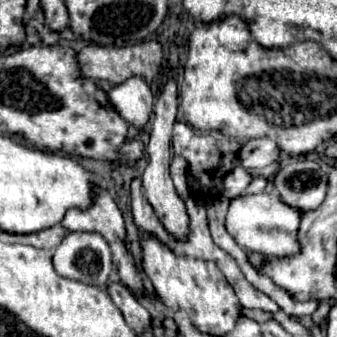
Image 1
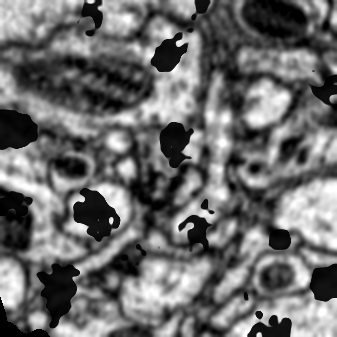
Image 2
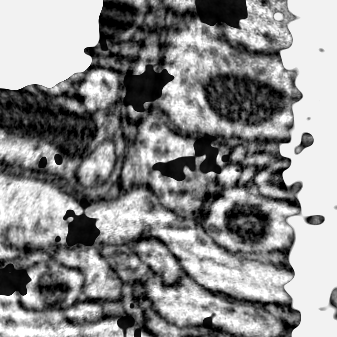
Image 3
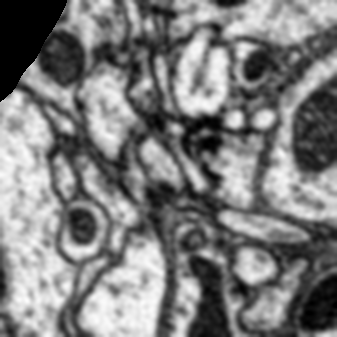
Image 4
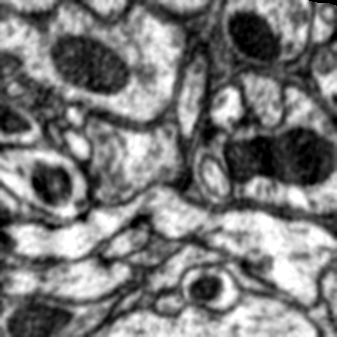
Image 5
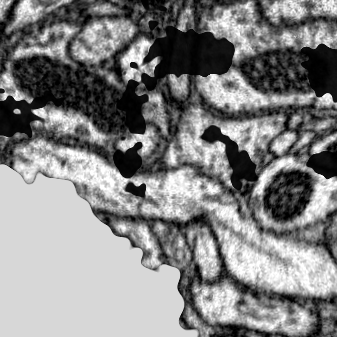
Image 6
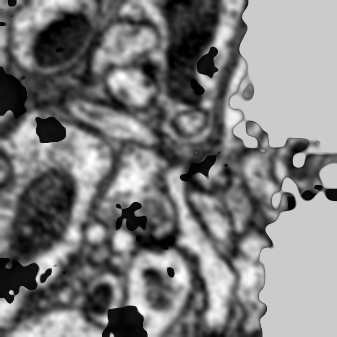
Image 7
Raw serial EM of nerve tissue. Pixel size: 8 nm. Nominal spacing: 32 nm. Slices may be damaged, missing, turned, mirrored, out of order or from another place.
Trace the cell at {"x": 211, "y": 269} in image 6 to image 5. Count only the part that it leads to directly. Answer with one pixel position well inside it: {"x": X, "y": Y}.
{"x": 129, "y": 241}

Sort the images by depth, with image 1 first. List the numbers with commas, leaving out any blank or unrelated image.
1, 2, 4, 7, 5, 3, 6

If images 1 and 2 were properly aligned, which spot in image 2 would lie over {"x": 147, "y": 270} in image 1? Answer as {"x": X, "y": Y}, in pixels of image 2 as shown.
{"x": 214, "y": 276}

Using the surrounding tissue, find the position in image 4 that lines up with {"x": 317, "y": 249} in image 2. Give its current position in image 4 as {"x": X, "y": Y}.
{"x": 99, "y": 277}

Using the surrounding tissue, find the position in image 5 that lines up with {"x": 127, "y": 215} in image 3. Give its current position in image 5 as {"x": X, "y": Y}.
{"x": 169, "y": 213}

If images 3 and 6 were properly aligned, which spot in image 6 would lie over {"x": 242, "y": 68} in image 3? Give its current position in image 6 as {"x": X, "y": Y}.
{"x": 282, "y": 41}

